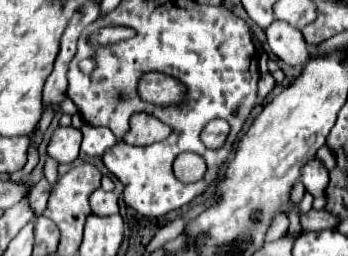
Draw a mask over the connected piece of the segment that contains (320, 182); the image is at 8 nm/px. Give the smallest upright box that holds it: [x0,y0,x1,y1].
[300,158,328,196]

